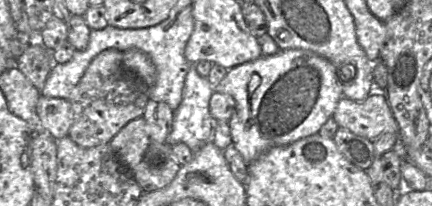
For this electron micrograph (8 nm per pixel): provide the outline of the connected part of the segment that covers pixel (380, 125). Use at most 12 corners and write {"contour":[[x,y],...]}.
{"contour":[[386,91],[343,96],[332,118],[373,142],[399,125]]}

